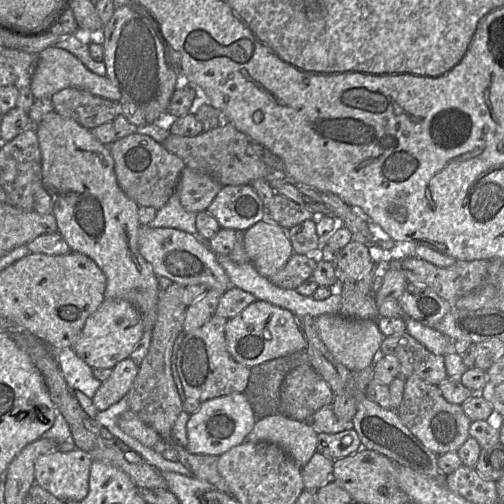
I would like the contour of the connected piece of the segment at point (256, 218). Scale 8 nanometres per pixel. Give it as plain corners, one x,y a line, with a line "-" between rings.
250,184
223,186
208,207
221,228
245,231
261,220
269,221
263,202

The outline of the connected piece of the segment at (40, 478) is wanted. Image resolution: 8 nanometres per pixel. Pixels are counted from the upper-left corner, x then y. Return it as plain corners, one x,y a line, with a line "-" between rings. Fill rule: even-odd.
81,450
54,451
37,458
35,483
62,501
81,502
89,492
93,459

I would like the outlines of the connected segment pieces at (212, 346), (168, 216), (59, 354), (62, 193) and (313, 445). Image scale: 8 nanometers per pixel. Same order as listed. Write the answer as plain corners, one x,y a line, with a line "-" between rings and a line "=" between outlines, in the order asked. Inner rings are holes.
216,314
204,325
189,332
182,332
176,339
173,347
171,367
174,372
176,367
181,380
185,400
183,410
189,414
196,412
201,404
209,399
232,393
245,393
251,376
251,368
235,361
227,350
225,339
225,328
227,318
219,317
=
174,194
164,207
157,210
150,225
161,228
175,228
195,236
199,233
196,227
196,217
196,213
188,212
182,207
179,197
=
72,347
54,350
60,371
72,390
79,390
88,398
93,398
102,382
93,375
93,368
86,364
=
55,111
48,113
35,126
35,131
42,158
42,185
52,199
58,232
73,252
88,256
103,271
107,278
104,299
125,299
131,302
142,314
144,331
152,331
157,318
159,279
139,251
139,205
120,188
110,148
100,143
91,130
=
281,413
258,418
247,440
273,443
304,467
317,452
318,434
304,421
290,419

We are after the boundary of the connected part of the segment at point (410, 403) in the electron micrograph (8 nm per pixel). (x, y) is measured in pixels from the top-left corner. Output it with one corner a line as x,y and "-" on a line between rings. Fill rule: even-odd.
412,376
405,380
403,400
397,414
407,429
430,451
436,455
457,452
470,437
471,420
462,406
449,403
436,385

